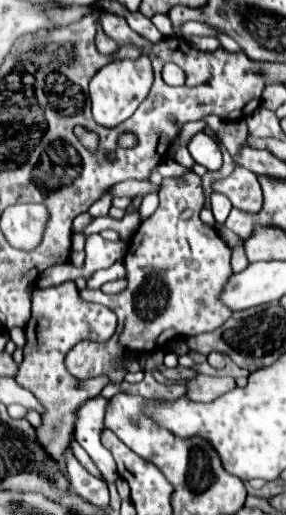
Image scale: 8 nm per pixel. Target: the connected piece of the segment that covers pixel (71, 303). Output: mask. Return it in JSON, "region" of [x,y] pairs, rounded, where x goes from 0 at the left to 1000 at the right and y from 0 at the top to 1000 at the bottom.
{"region":[[[231,546],[161,561],[126,557],[112,565],[112,619],[91,631],[84,701],[63,717],[56,744],[112,759],[112,767],[154,790],[147,825],[126,833],[126,856],[140,856],[140,868],[168,876],[168,887],[182,895],[217,895],[217,883],[245,864],[252,833],[266,825],[266,794],[280,794],[294,779],[336,771],[378,744],[371,732],[301,740],[252,732],[224,713],[224,693],[238,678],[252,678],[273,662],[378,658],[378,650],[392,650],[399,643],[406,643],[406,612],[364,592],[287,584],[259,546]]]}

